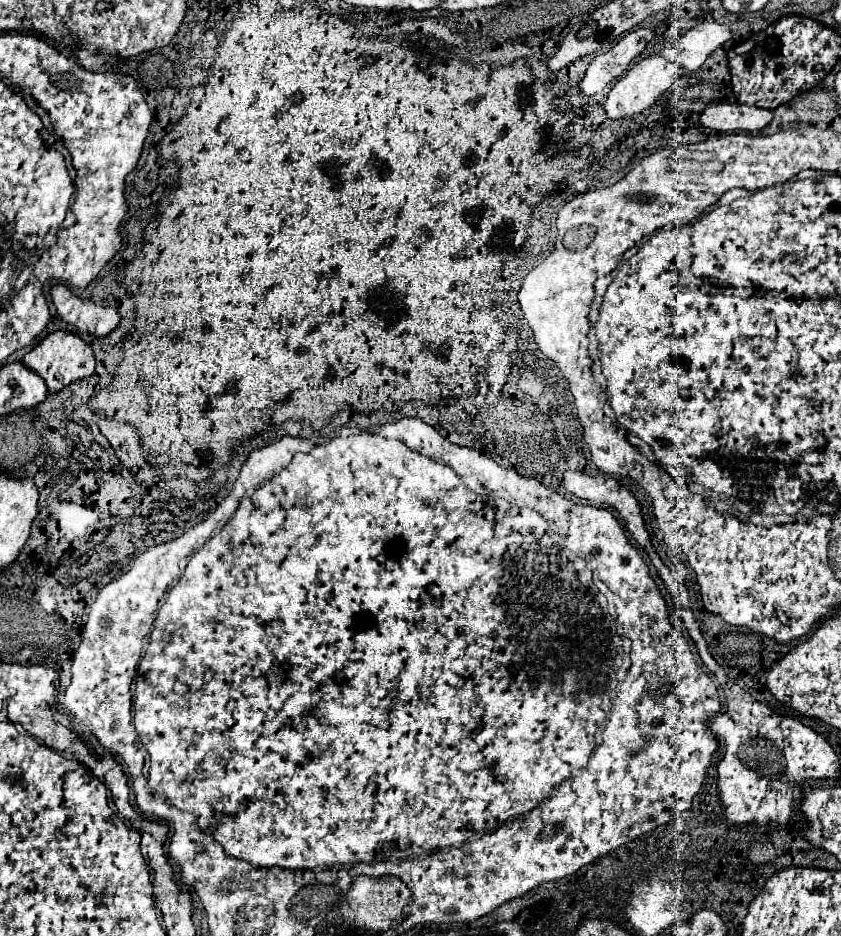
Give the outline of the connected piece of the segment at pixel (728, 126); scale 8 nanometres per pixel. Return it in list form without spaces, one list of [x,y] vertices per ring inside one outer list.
[[[713,104],[701,114],[701,124],[717,132],[757,132],[773,118],[771,110],[743,104]]]

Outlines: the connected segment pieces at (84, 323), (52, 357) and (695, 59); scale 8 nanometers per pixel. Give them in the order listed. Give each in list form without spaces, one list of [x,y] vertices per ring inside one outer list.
[[[63,284],[51,288],[51,298],[61,320],[79,332],[105,338],[119,324],[119,314],[115,308],[105,308],[93,304],[91,300],[81,300],[79,296],[71,294],[71,290]]]
[[[51,332],[31,352],[25,354],[23,364],[45,380],[45,386],[47,386],[49,394],[57,394],[65,386],[69,386],[69,384],[73,384],[73,382],[77,382],[81,378],[87,378],[87,376],[95,374],[93,350],[79,336],[69,334],[69,332]]]
[[[697,24],[683,34],[671,48],[665,50],[665,58],[679,62],[685,70],[699,70],[711,52],[731,40],[731,30],[725,24]]]

